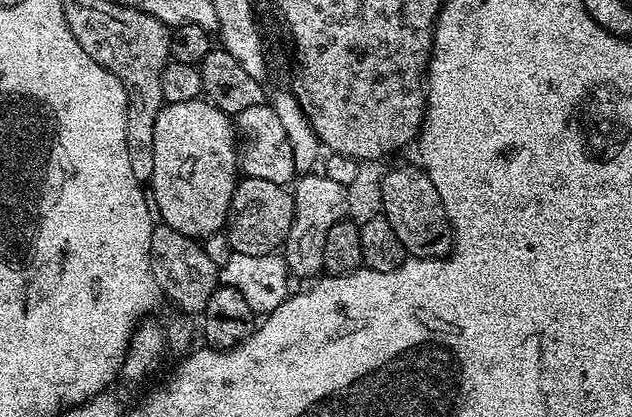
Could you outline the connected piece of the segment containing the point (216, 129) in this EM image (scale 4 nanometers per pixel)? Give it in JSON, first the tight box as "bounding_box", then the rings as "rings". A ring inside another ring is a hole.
{"bounding_box":[149,97,241,240],"rings":[[[206,97],[185,100],[181,104],[166,103],[153,124],[153,176],[149,183],[149,198],[161,217],[162,225],[173,228],[196,240],[206,240],[228,225],[231,201],[241,174],[241,154],[236,148],[237,126],[232,115],[217,108]]]}

